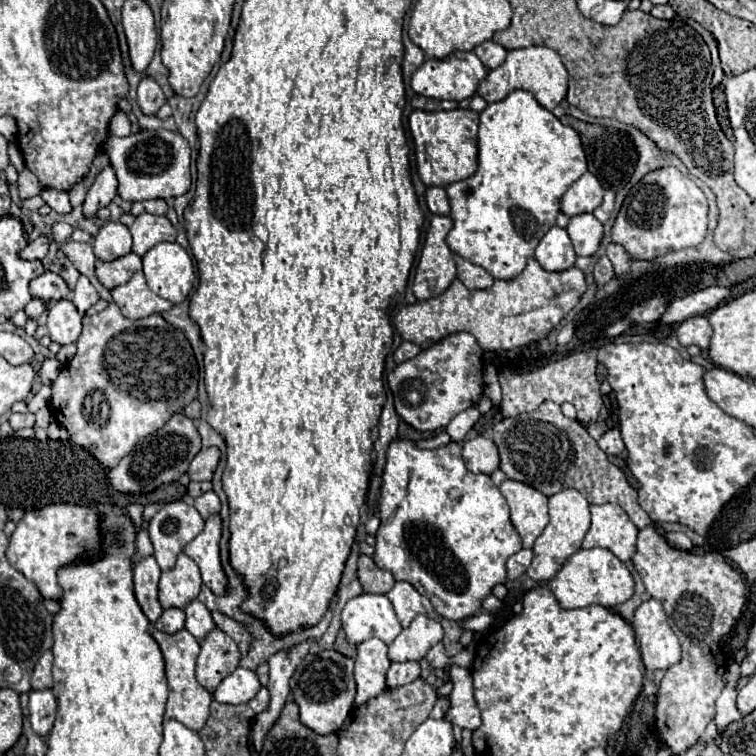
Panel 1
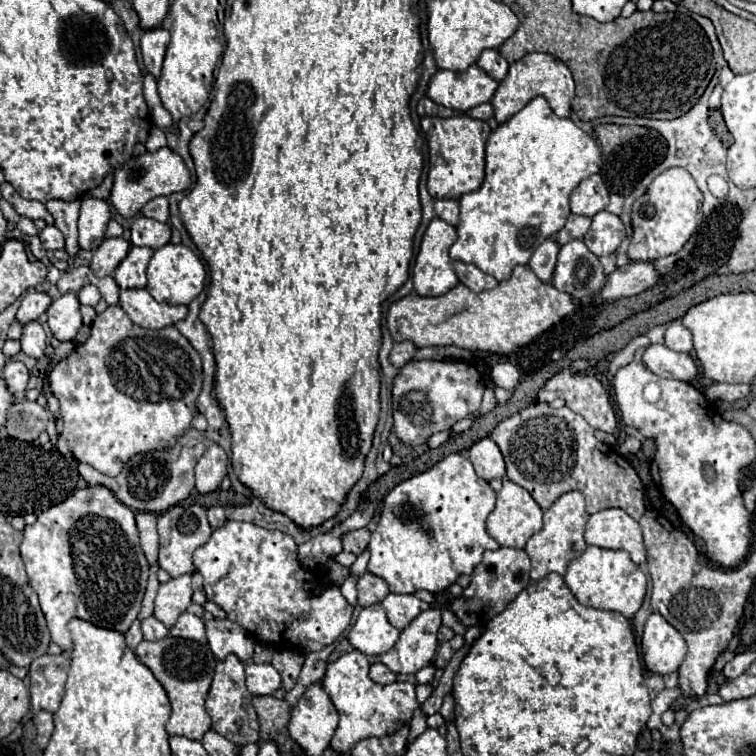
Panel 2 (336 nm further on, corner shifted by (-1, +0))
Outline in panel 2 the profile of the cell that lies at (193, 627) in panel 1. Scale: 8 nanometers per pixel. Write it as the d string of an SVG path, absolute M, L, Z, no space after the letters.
M212 619L206 621L206 637L212 653L218 659L224 659L228 653L234 653L240 661L248 661L254 653L254 639L230 619Z

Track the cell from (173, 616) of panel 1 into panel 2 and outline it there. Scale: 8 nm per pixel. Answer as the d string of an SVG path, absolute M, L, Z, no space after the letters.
M182 613L178 617L178 621L174 623L174 627L170 627L170 635L172 637L182 637L182 639L192 639L192 641L206 643L204 623L202 623L200 617L196 617L192 613Z

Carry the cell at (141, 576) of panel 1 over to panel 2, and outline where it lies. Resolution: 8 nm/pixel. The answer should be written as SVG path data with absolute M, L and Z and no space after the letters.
M154 615L148 617L148 619L142 619L142 633L144 633L144 639L148 641L158 641L158 639L164 639L168 635L168 627L164 623L160 623Z

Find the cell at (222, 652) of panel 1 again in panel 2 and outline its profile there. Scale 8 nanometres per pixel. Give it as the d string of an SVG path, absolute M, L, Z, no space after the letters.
M228 655L226 659L216 663L214 679L208 691L208 699L206 699L206 711L212 719L212 729L224 735L228 741L236 745L246 745L246 743L256 743L260 739L258 719L252 707L252 695L248 693L244 685L244 663L236 655Z

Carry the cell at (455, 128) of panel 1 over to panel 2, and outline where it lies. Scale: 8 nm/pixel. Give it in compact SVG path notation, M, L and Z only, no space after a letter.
M452 115L448 119L442 117L422 117L422 131L428 137L428 161L430 161L430 173L428 173L428 193L434 199L460 199L464 193L476 191L484 181L484 145L490 135L490 127L486 121L472 119L468 115Z

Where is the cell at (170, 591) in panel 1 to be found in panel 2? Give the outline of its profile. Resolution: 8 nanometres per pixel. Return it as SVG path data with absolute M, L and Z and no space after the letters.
M190 573L162 583L154 601L154 617L166 627L172 627L176 623L176 617L190 607L192 593L194 589Z

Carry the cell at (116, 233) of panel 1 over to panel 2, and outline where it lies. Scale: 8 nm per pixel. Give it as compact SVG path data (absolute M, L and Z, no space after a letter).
M110 237L100 243L100 247L94 251L92 257L92 271L96 277L112 275L114 269L120 265L120 261L126 257L130 249L130 243L124 237Z

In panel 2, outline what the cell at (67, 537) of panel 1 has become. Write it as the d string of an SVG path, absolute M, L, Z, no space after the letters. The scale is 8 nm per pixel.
M86 487L78 489L66 501L40 513L34 525L26 525L24 541L20 553L26 565L26 573L32 589L40 599L42 613L46 617L52 641L64 651L72 649L72 639L68 635L66 623L72 617L92 621L100 627L110 627L126 633L130 623L140 611L144 589L148 583L148 561L138 545L138 529L134 523L134 513L114 497L106 487Z

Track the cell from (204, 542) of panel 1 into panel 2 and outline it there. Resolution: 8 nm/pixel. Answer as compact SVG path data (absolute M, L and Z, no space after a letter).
M228 521L220 529L214 529L208 543L194 551L194 567L204 577L204 593L208 601L220 605L228 613L230 621L236 621L246 631L256 635L258 641L268 643L274 649L290 649L300 653L320 651L350 625L352 605L342 597L340 589L332 585L328 585L320 595L312 595L314 585L318 585L314 579L318 573L304 571L300 567L298 545L282 531L268 531L252 523Z

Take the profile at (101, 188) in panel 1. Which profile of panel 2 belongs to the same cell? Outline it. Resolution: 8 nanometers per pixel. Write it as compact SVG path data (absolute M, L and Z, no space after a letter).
M86 197L82 199L80 207L80 219L78 219L78 231L80 231L80 249L94 251L106 233L106 225L110 221L110 205L104 199Z

